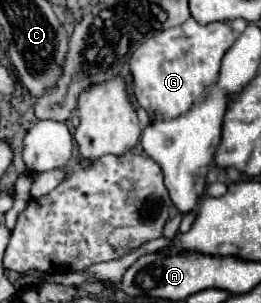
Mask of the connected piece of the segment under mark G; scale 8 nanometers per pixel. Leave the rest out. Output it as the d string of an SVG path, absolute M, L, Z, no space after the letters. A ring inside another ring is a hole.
M194 19L156 33L150 37L150 41L144 41L130 59L134 93L140 107L144 107L154 121L184 115L218 81L220 61L234 41L236 33L230 29L230 25L210 23L204 27Z

